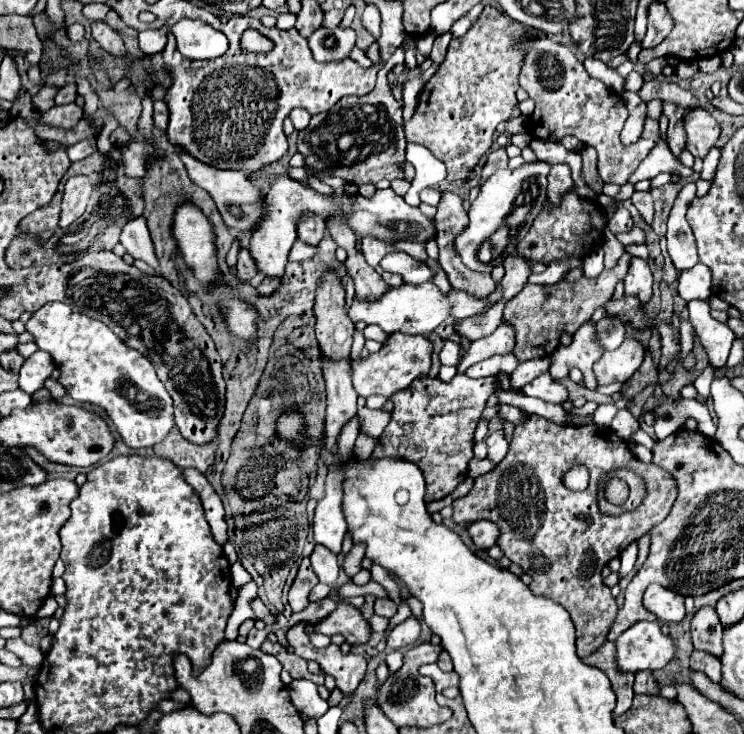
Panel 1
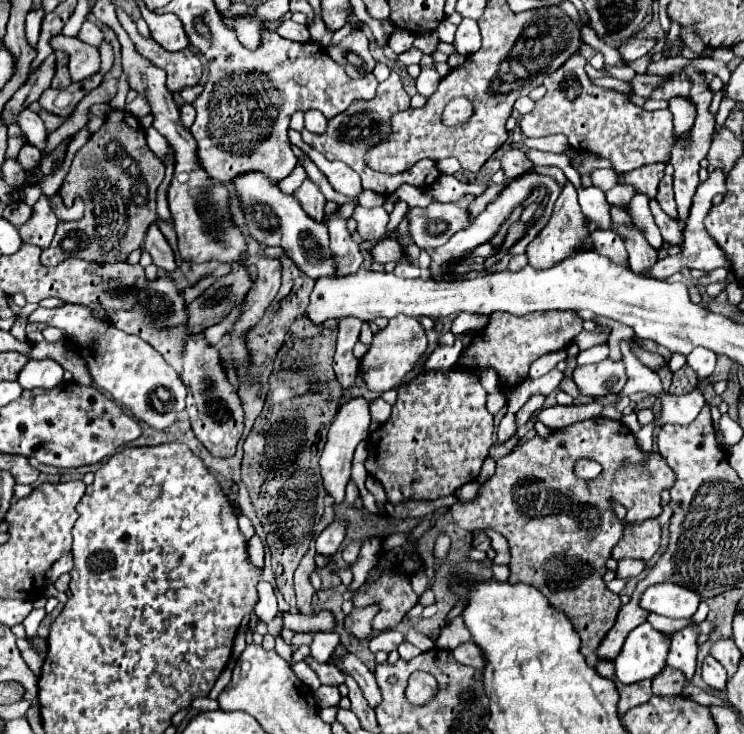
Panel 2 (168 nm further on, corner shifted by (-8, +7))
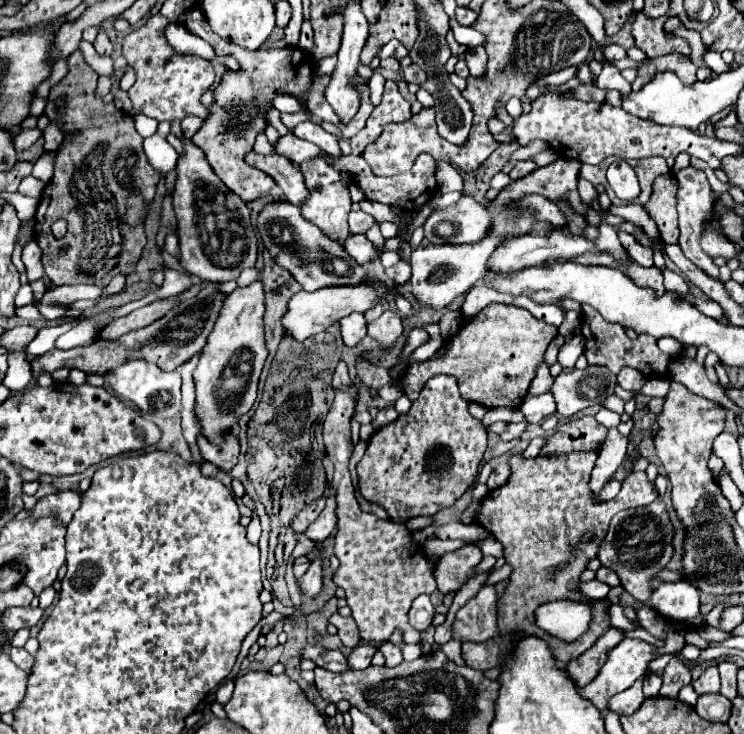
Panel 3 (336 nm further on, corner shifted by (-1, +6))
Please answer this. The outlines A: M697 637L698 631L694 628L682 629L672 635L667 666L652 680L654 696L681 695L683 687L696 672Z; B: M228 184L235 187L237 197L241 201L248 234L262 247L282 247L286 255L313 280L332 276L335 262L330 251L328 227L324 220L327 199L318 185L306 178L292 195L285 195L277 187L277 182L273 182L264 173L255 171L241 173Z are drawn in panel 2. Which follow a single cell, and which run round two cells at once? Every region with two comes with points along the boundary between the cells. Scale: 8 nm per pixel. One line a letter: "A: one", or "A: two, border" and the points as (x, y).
A: two, border (667, 666), (676, 667), (688, 681)
B: two, border (293, 194), (292, 196), (313, 219), (324, 223)

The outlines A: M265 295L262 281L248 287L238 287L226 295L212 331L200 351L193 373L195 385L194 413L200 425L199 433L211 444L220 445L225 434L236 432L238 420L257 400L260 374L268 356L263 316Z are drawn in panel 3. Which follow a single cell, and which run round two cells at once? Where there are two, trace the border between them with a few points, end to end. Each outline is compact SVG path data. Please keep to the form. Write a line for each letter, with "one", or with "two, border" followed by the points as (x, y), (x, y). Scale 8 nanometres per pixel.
A: one

